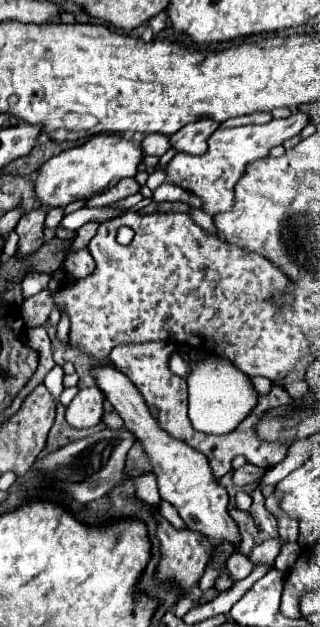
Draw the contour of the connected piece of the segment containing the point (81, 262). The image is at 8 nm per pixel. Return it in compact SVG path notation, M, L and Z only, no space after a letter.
M80 249L80 251L70 251L64 261L62 261L64 273L72 275L74 279L82 279L86 275L90 275L90 271L94 271L94 259L90 255L88 249Z

